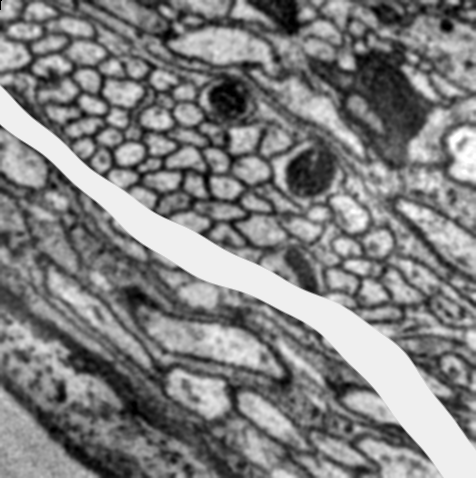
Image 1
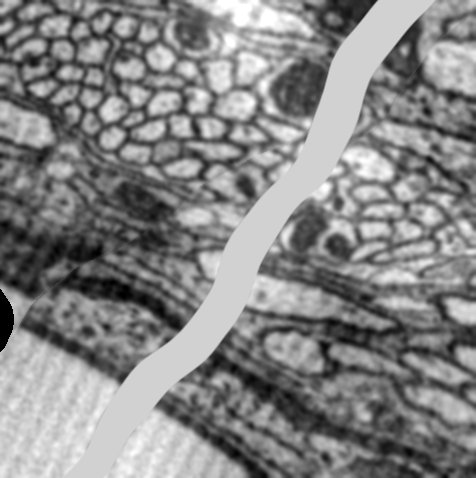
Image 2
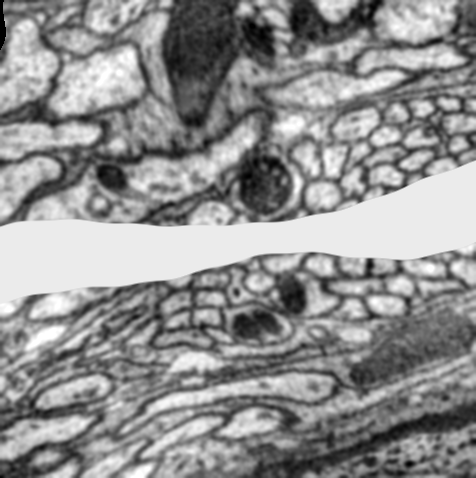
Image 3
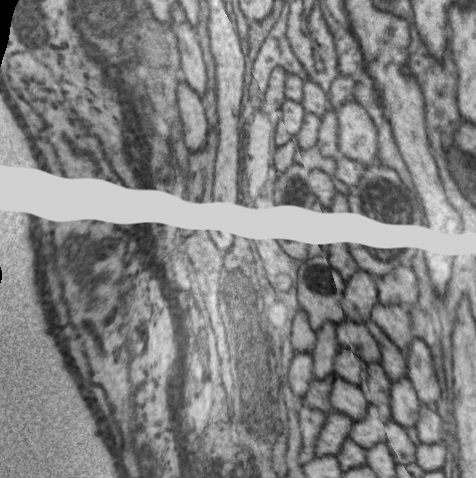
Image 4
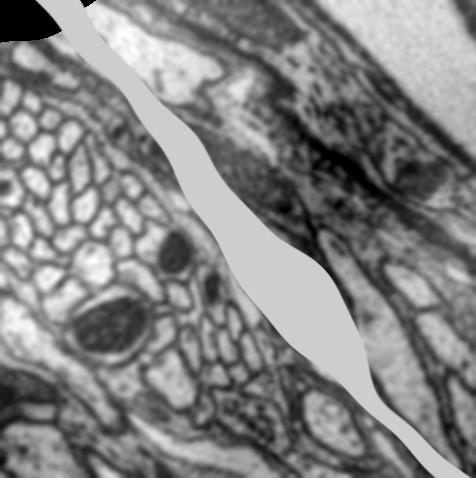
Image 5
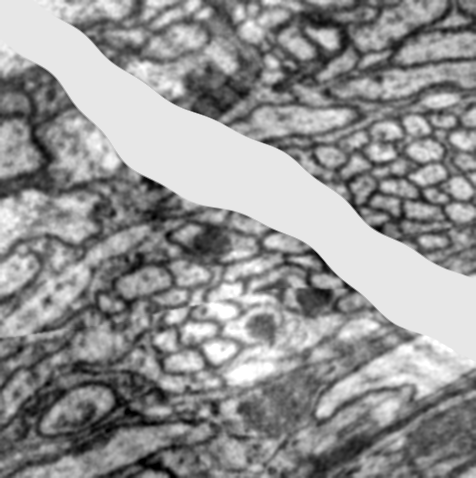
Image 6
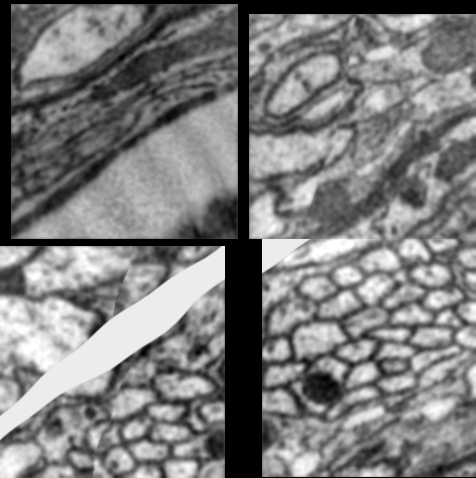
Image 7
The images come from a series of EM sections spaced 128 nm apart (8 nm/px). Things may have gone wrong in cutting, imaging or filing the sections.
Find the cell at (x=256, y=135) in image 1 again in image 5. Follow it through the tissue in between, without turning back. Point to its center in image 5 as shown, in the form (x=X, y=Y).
(x=47, y=277)

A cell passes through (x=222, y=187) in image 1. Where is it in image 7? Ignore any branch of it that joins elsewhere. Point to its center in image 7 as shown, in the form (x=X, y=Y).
(x=388, y=351)

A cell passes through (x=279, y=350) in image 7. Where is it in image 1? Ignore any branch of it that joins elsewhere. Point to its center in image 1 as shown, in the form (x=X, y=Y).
(x=307, y=176)

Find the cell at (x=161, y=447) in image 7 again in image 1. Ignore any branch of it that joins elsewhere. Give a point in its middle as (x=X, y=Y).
(x=338, y=280)

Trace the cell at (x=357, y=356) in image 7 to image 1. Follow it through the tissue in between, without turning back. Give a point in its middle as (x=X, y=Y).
(x=252, y=203)

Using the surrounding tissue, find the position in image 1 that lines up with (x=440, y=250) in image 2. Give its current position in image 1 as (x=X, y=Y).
(x=402, y=323)

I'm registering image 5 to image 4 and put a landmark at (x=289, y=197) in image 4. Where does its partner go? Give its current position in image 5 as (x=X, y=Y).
(x=219, y=292)

